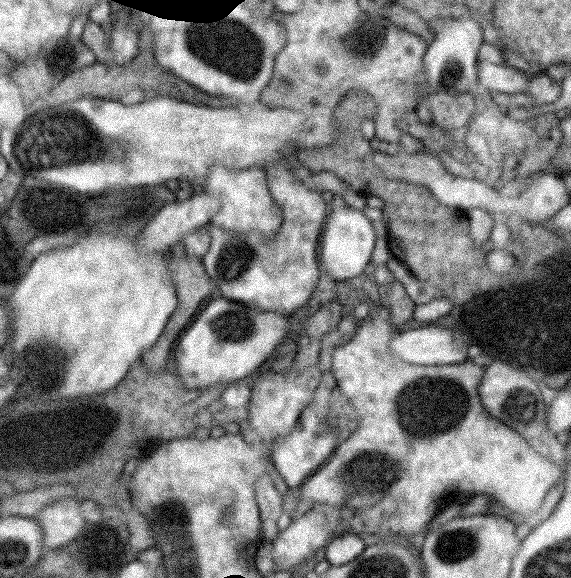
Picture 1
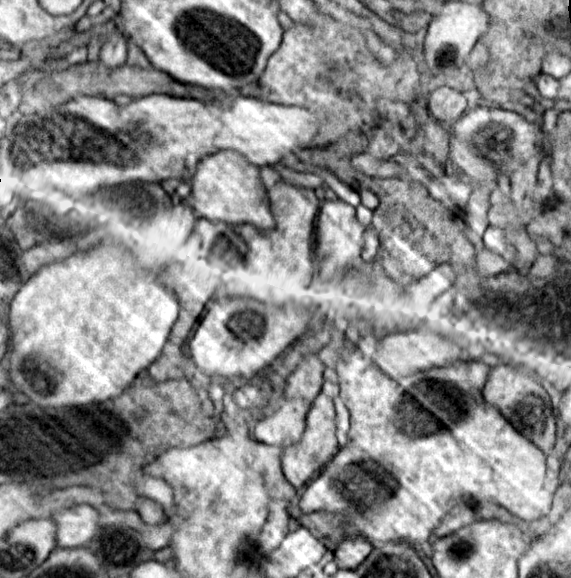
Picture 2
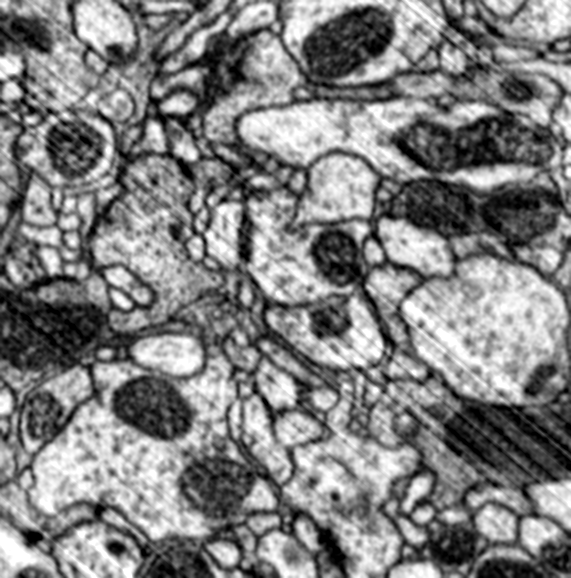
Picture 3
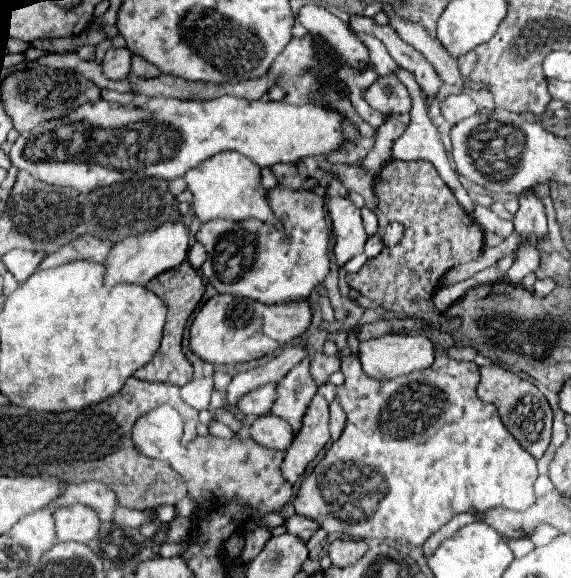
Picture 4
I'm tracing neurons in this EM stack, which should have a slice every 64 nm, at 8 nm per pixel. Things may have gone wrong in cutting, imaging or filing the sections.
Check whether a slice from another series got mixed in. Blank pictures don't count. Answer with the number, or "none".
none

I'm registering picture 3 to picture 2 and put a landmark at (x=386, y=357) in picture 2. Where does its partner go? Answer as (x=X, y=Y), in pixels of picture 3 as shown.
(x=190, y=355)

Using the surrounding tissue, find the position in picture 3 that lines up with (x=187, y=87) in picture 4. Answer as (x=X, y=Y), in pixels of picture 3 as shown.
(x=383, y=87)

